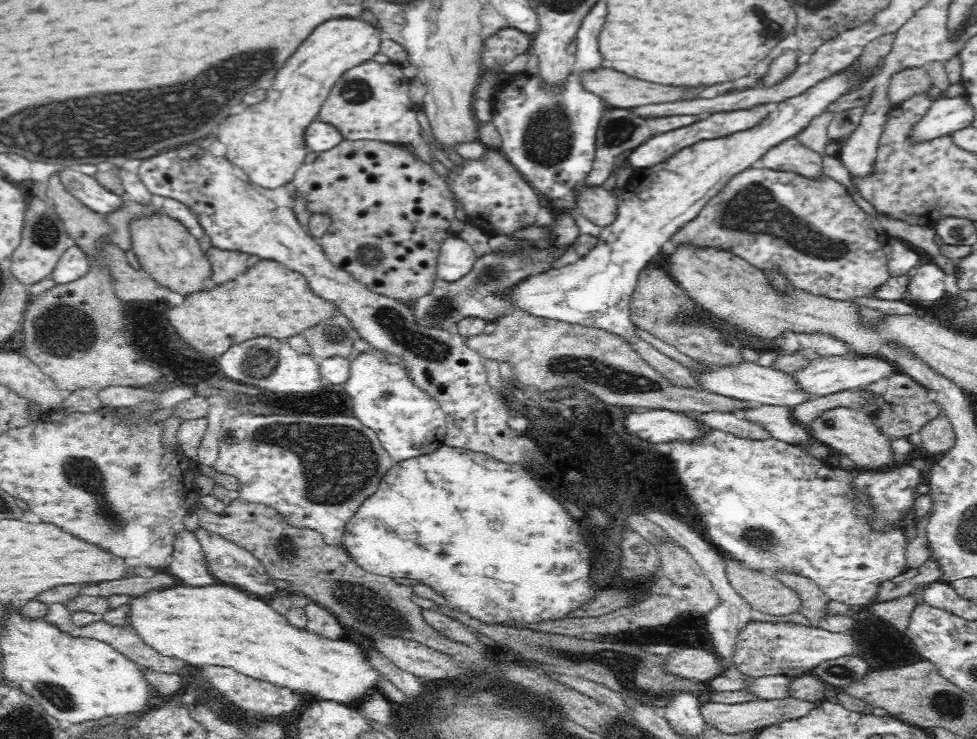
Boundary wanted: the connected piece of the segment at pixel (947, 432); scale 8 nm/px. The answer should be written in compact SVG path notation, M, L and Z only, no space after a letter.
M946 415L930 420L921 428L919 435L921 446L930 454L946 453L955 444L955 432Z

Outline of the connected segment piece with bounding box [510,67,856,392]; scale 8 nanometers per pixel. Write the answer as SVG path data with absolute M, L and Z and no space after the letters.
M848 67L840 69L809 86L800 94L771 106L769 115L758 126L750 128L750 130L737 132L721 139L702 140L702 142L679 150L652 168L633 169L622 191L617 196L616 205L618 208L616 208L614 222L602 227L590 252L580 258L571 258L552 271L522 280L516 290L512 288L512 292L510 292L514 297L514 305L516 308L526 309L528 313L542 318L582 325L583 327L595 327L608 332L610 335L626 341L638 356L646 360L646 364L650 368L659 372L659 375L667 380L670 386L706 391L706 387L700 383L701 380L694 376L689 368L658 352L636 334L634 323L630 320L629 298L636 286L639 274L648 264L652 263L658 254L662 253L661 247L667 240L670 240L686 223L696 219L710 198L716 196L716 193L724 188L731 176L746 170L757 160L761 160L762 156L773 146L802 132L813 118L821 115L830 107L830 104L838 100L838 97L850 91L854 87L854 82L856 82L856 74L852 70L848 70Z

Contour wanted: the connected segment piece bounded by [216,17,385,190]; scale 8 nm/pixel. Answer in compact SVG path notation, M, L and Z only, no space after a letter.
M358 17L334 18L318 24L314 32L296 48L296 52L286 60L286 64L276 72L274 86L266 94L266 102L260 102L256 106L248 106L242 114L230 116L226 122L218 126L216 132L217 140L220 140L226 146L226 157L234 164L240 173L246 177L249 182L274 190L280 186L286 187L290 181L294 180L296 170L304 162L306 154L310 151L306 148L305 130L316 120L317 114L321 111L323 100L326 100L330 89L335 82L349 68L362 64L365 60L372 60L374 54L380 52L381 42L385 35L382 30L376 28Z

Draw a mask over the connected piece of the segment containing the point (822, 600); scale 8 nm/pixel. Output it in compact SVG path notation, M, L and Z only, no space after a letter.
M776 572L775 577L798 593L803 605L800 614L806 616L813 624L817 624L824 618L826 614L824 606L828 606L830 599L819 590L816 583L802 576L787 574L787 572Z

